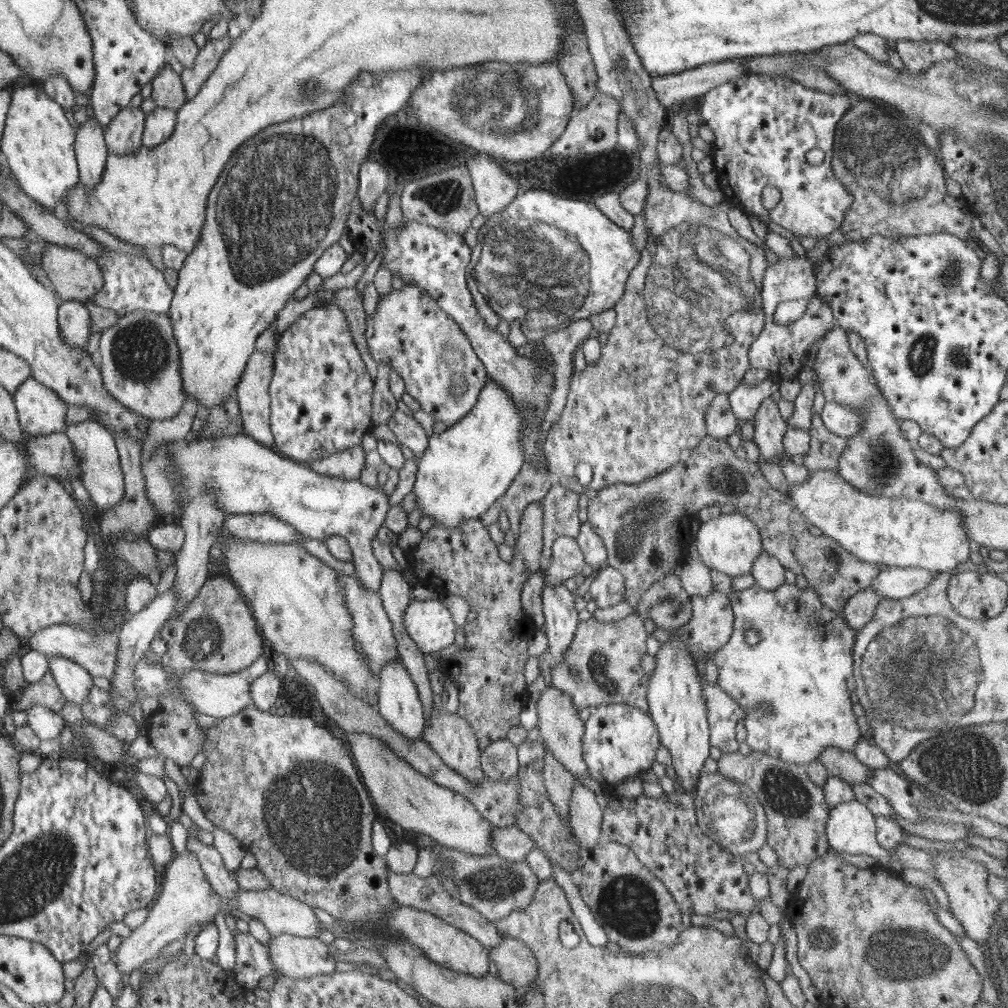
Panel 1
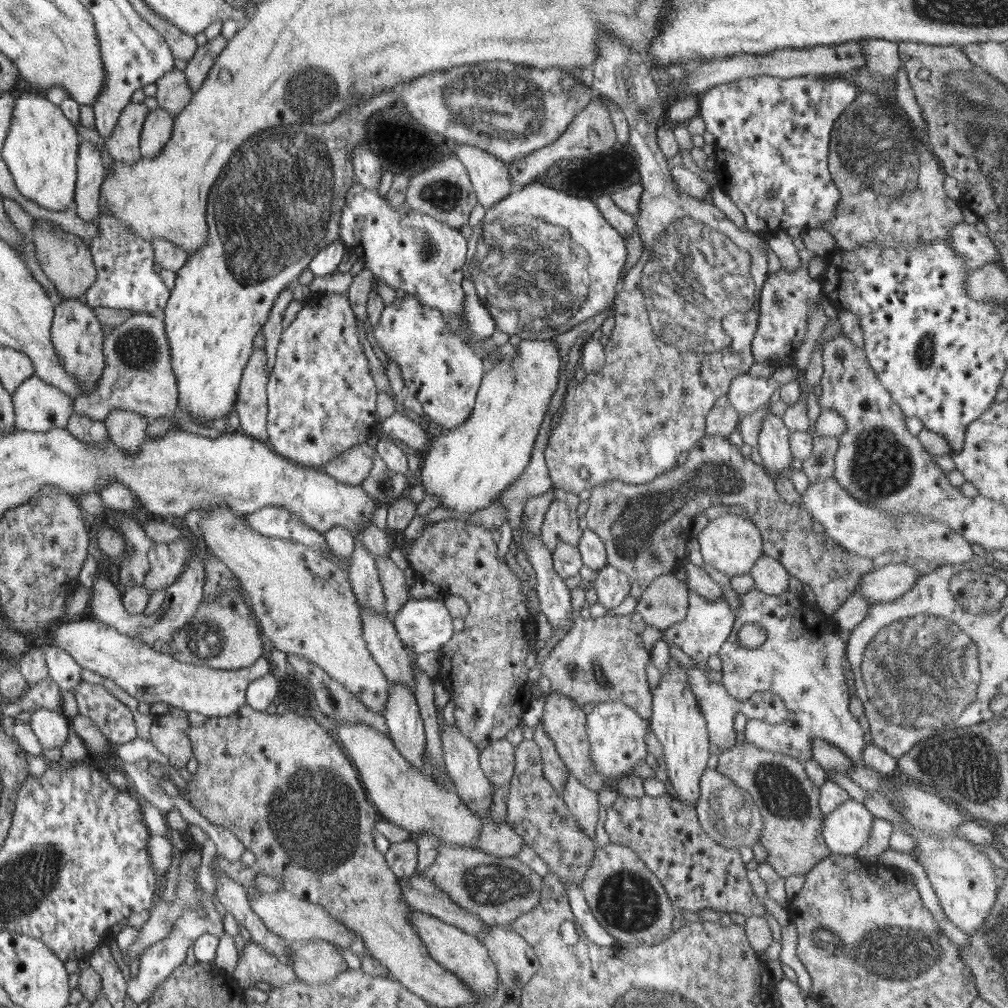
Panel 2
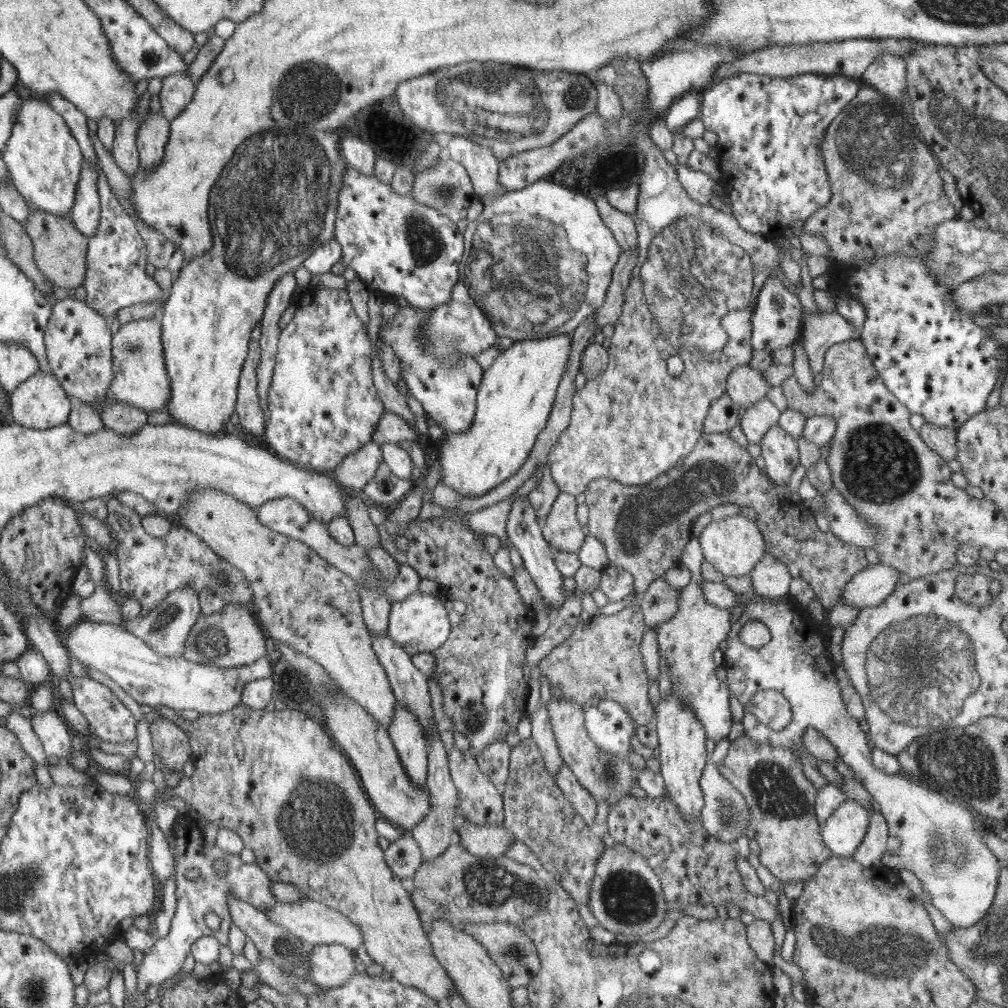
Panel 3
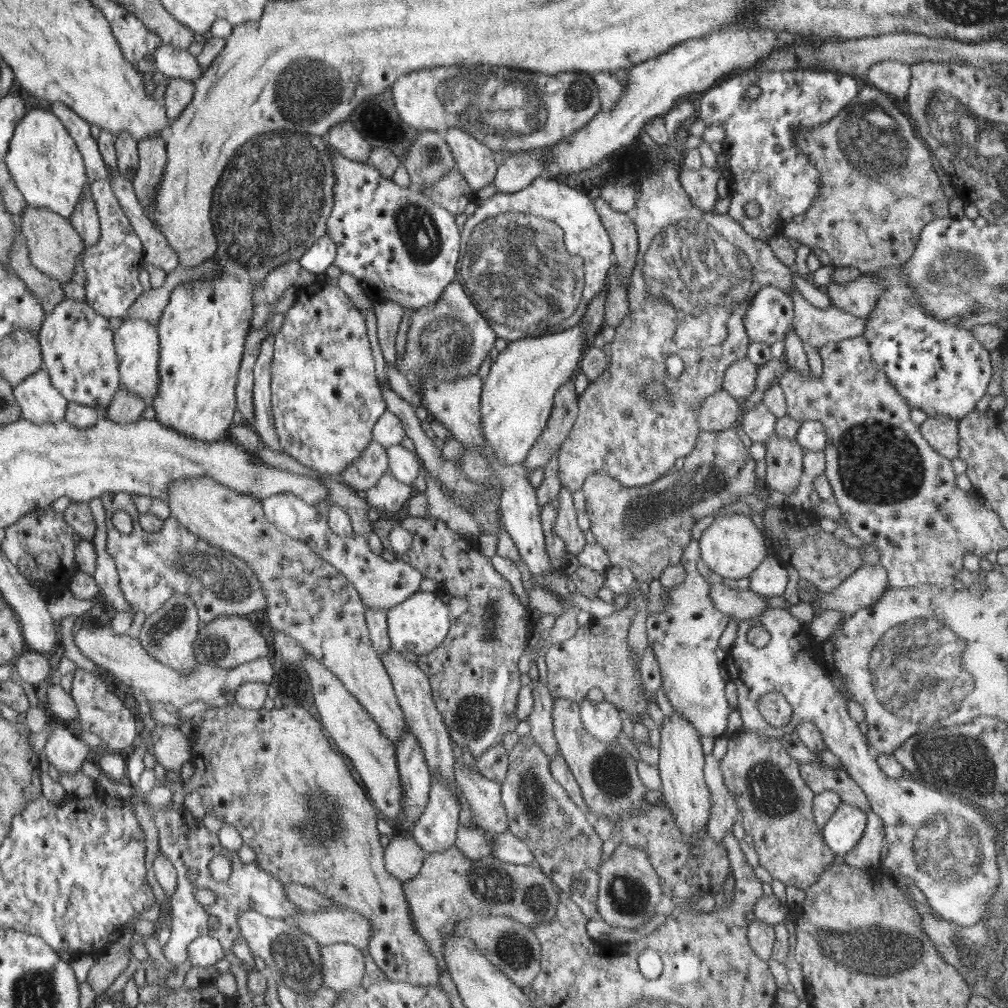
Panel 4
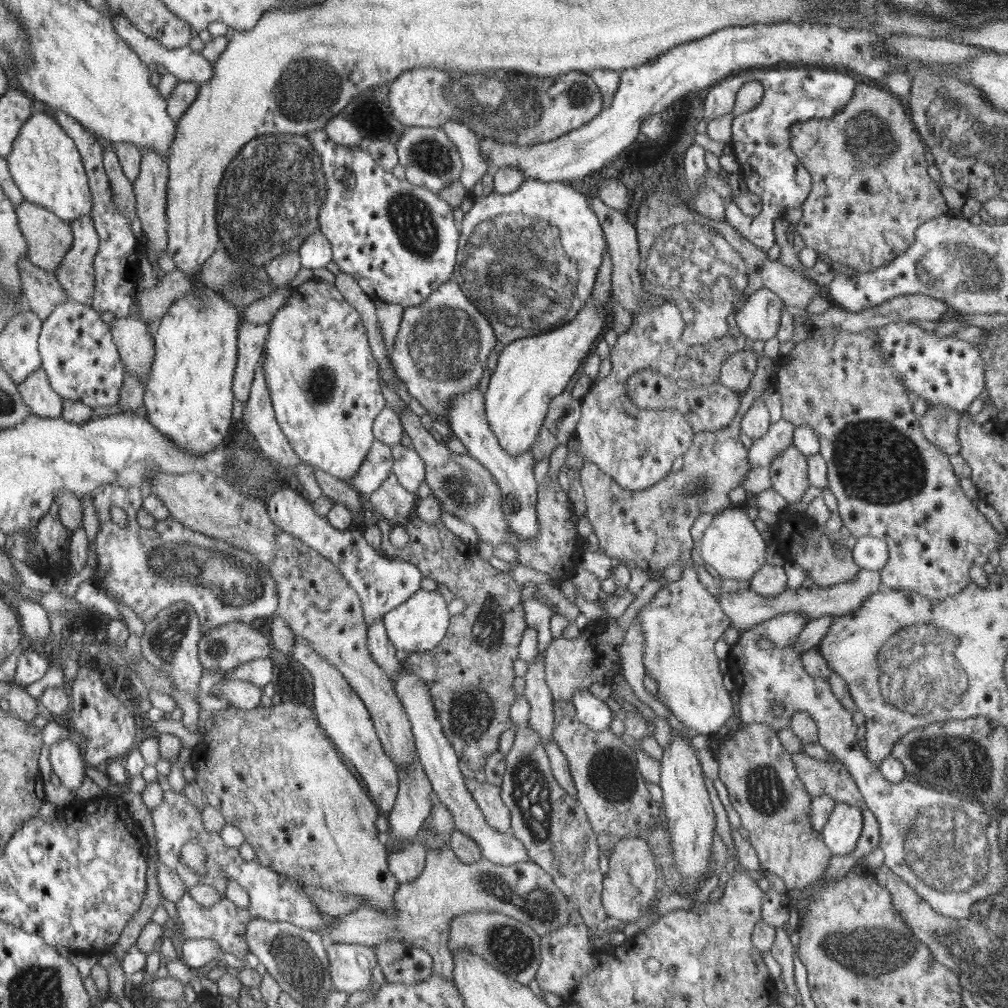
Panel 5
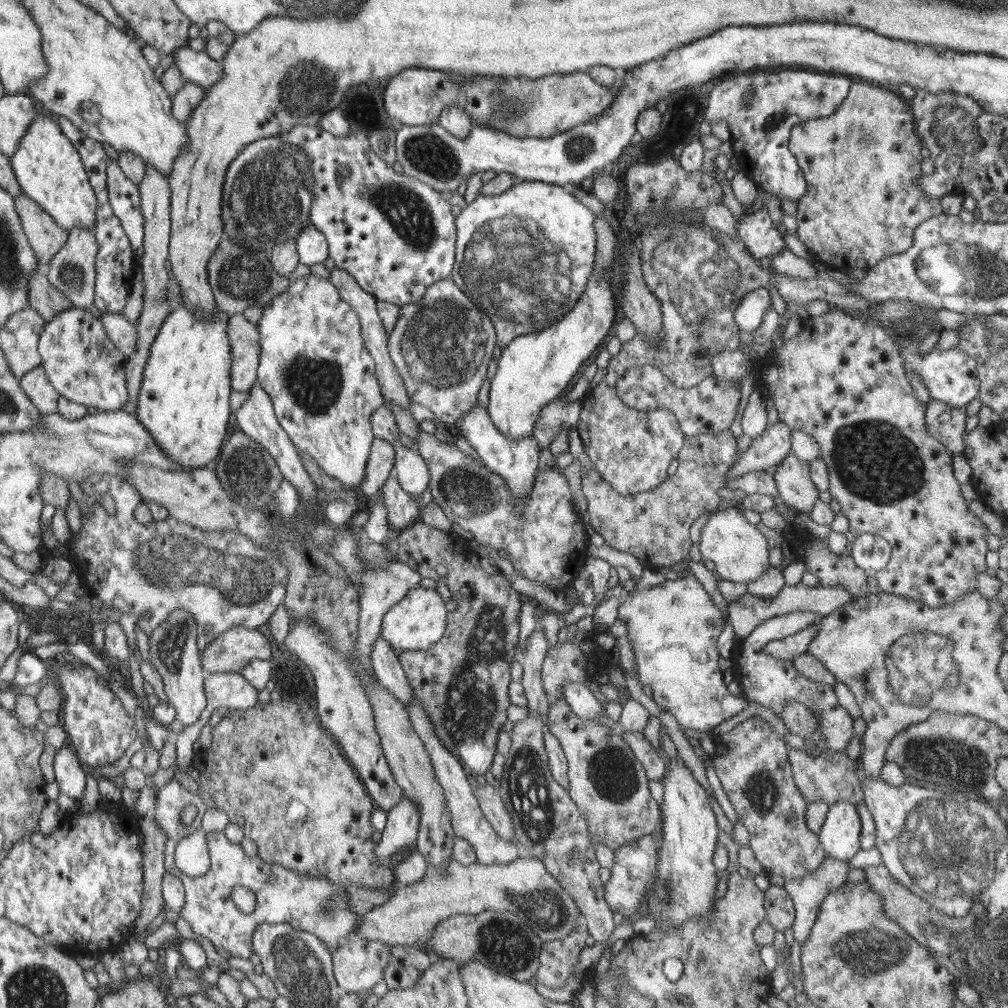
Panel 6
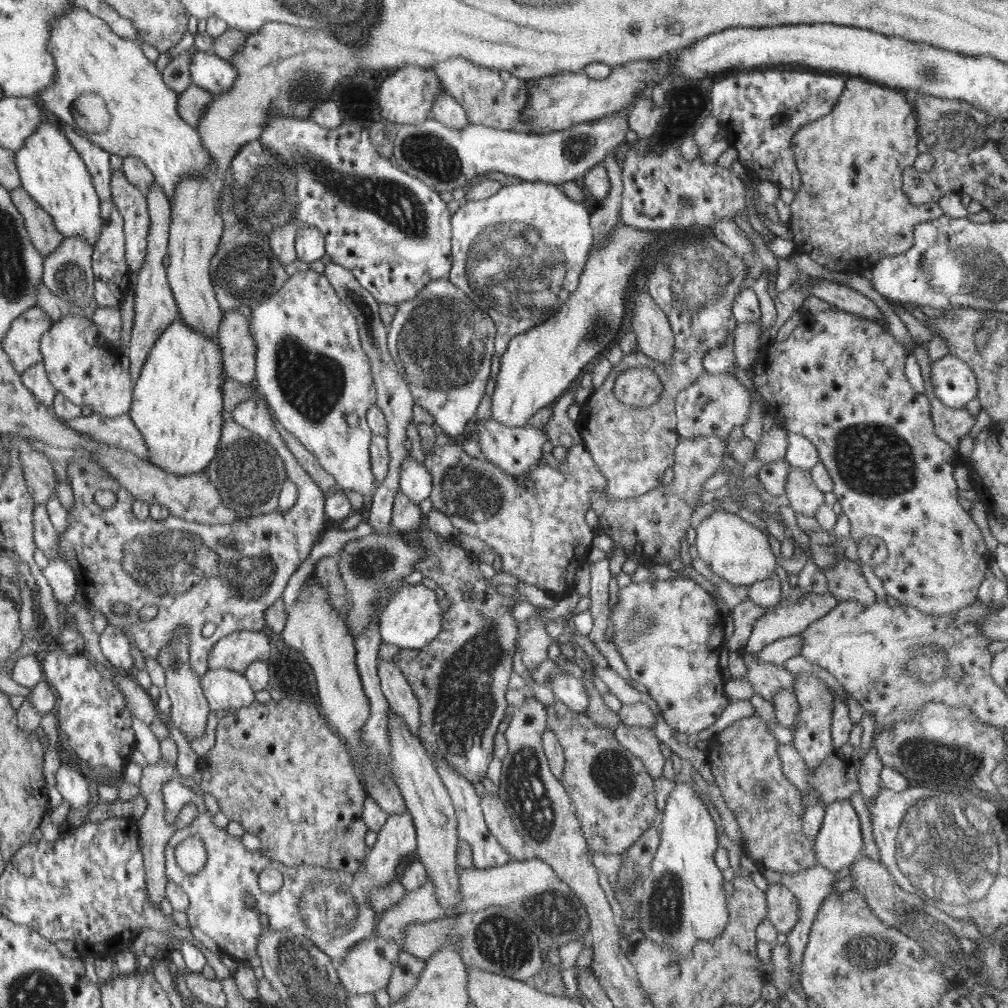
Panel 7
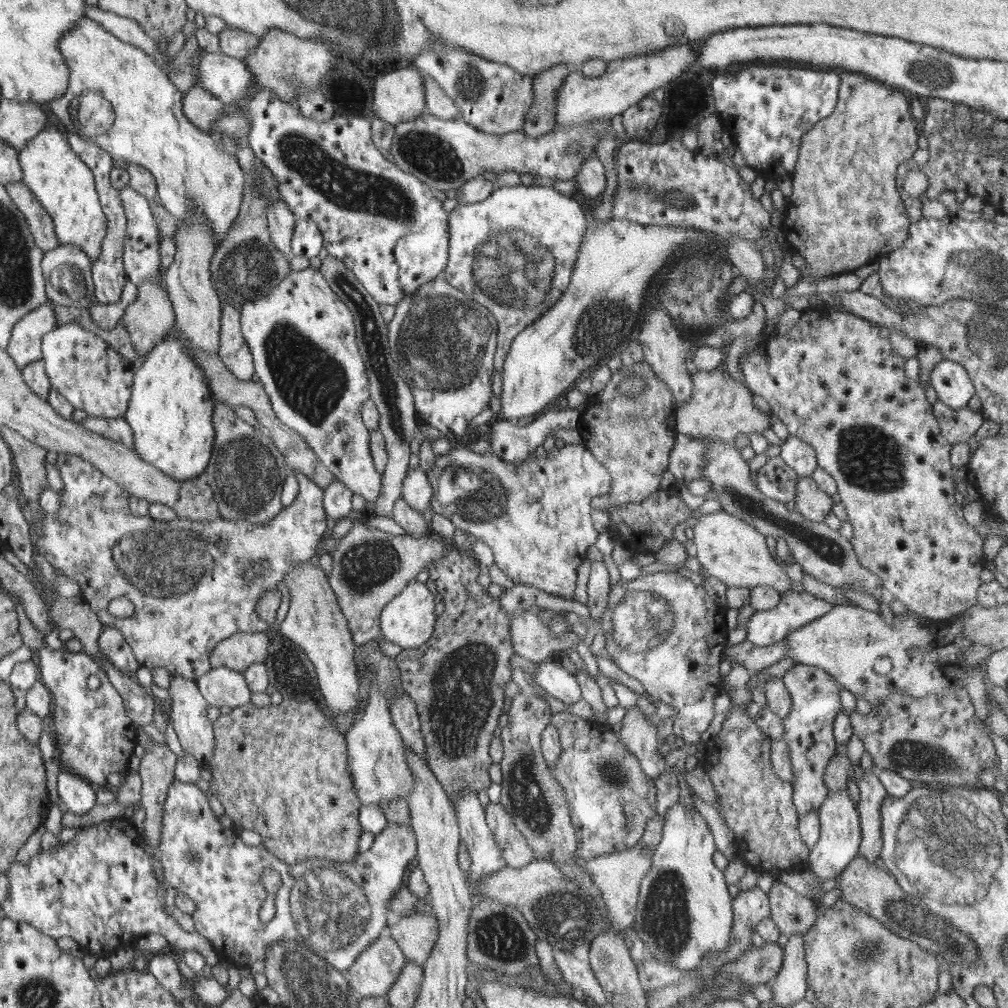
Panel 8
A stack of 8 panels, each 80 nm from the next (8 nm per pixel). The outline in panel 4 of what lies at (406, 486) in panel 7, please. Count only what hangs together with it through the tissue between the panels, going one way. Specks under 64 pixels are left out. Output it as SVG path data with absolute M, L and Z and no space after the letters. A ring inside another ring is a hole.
M400 443L386 447L389 471L404 484L414 487L414 480L420 475L420 459Z

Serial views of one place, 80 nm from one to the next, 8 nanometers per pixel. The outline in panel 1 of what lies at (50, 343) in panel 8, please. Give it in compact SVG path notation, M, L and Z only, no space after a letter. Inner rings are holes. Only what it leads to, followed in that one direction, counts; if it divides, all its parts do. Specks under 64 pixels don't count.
M64 301L58 321L62 340L87 353L86 344L92 335L90 331L92 321L90 321L90 312L84 304L77 301Z

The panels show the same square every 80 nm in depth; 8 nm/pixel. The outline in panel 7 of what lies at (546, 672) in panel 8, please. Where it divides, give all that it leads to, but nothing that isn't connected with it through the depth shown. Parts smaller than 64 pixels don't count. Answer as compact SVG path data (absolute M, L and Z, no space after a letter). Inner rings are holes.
M554 674L551 676L553 694L570 709L586 714L590 699L583 682L568 674Z

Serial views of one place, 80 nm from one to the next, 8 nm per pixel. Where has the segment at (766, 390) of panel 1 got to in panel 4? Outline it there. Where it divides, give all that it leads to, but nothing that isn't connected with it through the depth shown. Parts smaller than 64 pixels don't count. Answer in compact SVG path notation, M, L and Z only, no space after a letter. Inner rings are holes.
M748 357L737 360L725 370L723 390L736 401L744 403L756 389L756 370L757 366Z

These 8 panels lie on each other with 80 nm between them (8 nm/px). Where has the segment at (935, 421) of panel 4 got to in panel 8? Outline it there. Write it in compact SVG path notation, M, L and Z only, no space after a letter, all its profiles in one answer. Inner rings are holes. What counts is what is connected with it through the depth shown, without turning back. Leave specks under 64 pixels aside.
M940 401L934 402L933 415L938 421L942 436L951 445L967 442L984 420L981 413L973 412L968 407L952 409Z

